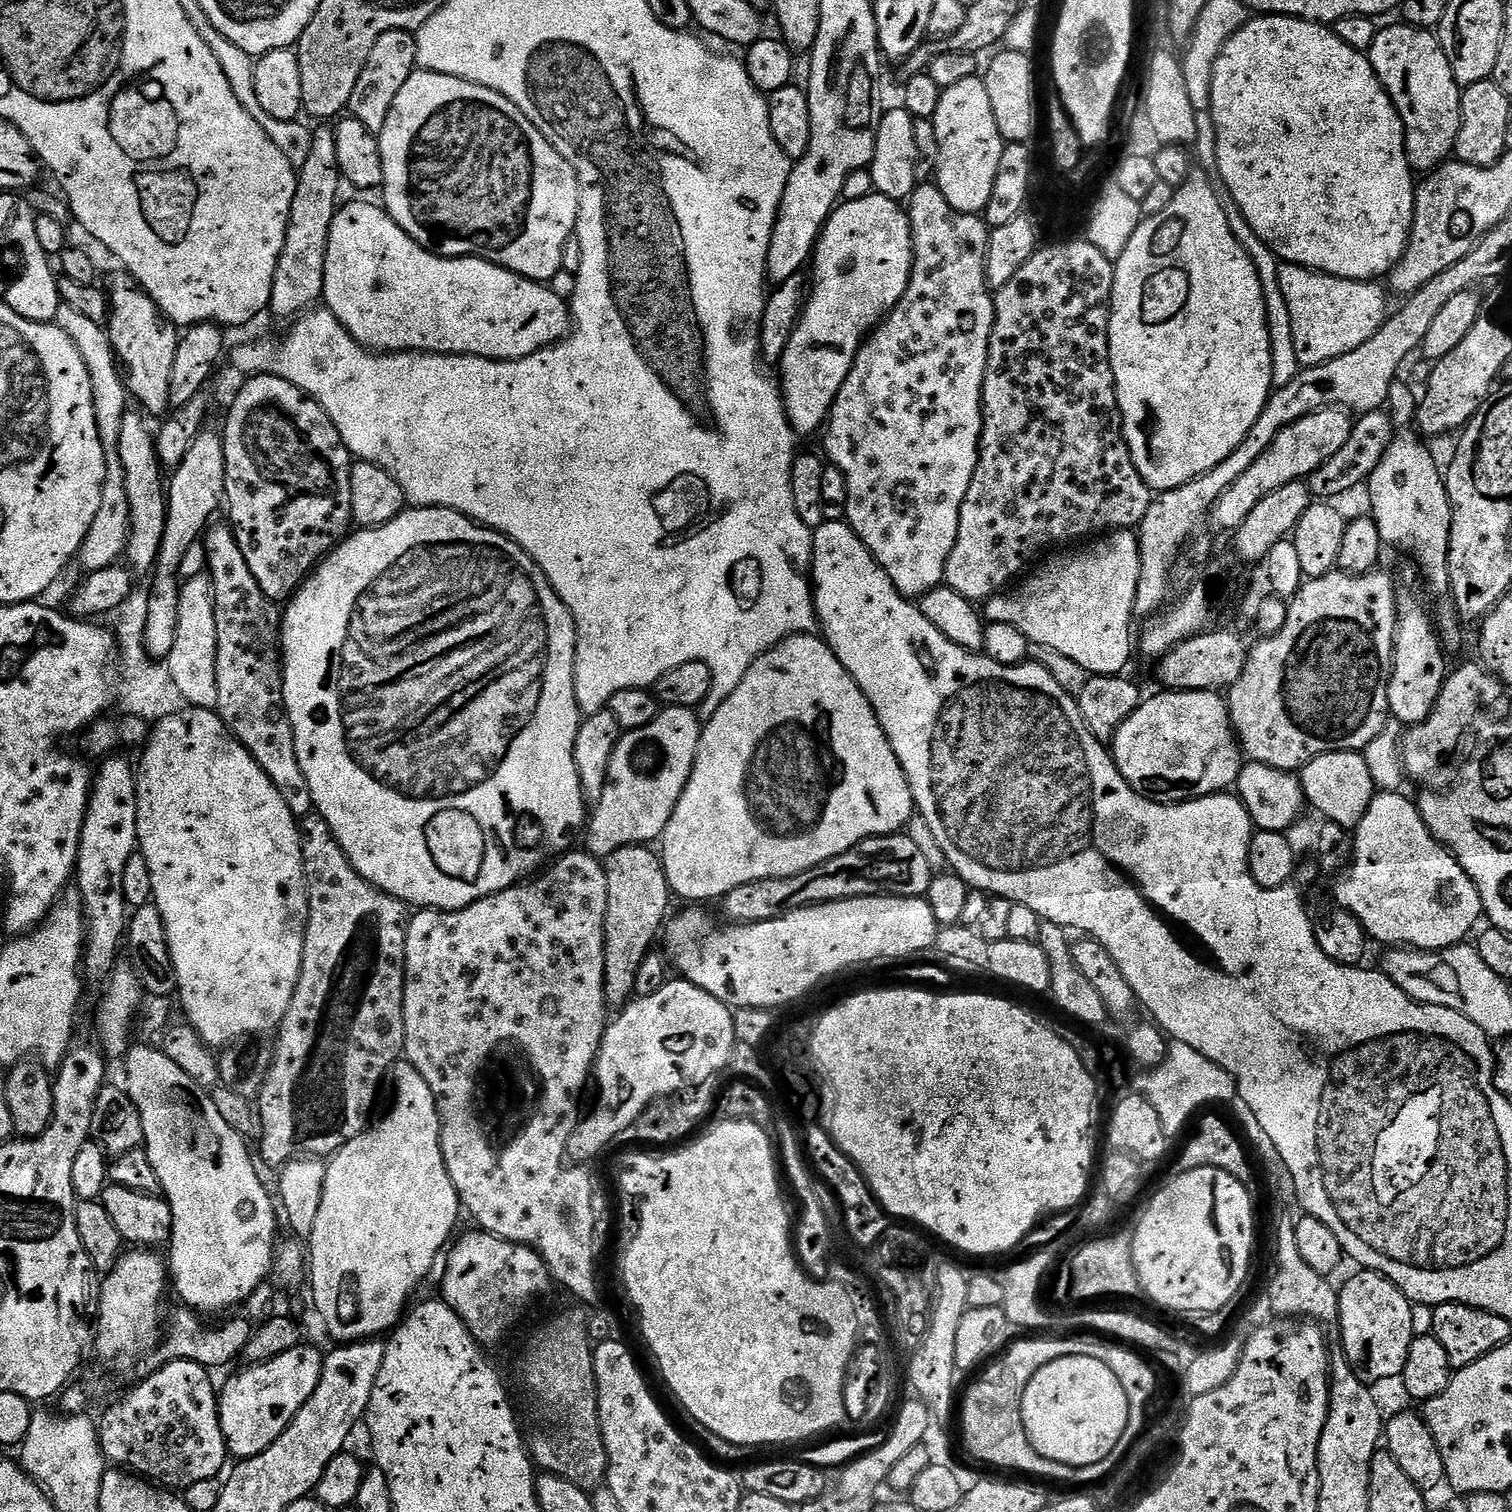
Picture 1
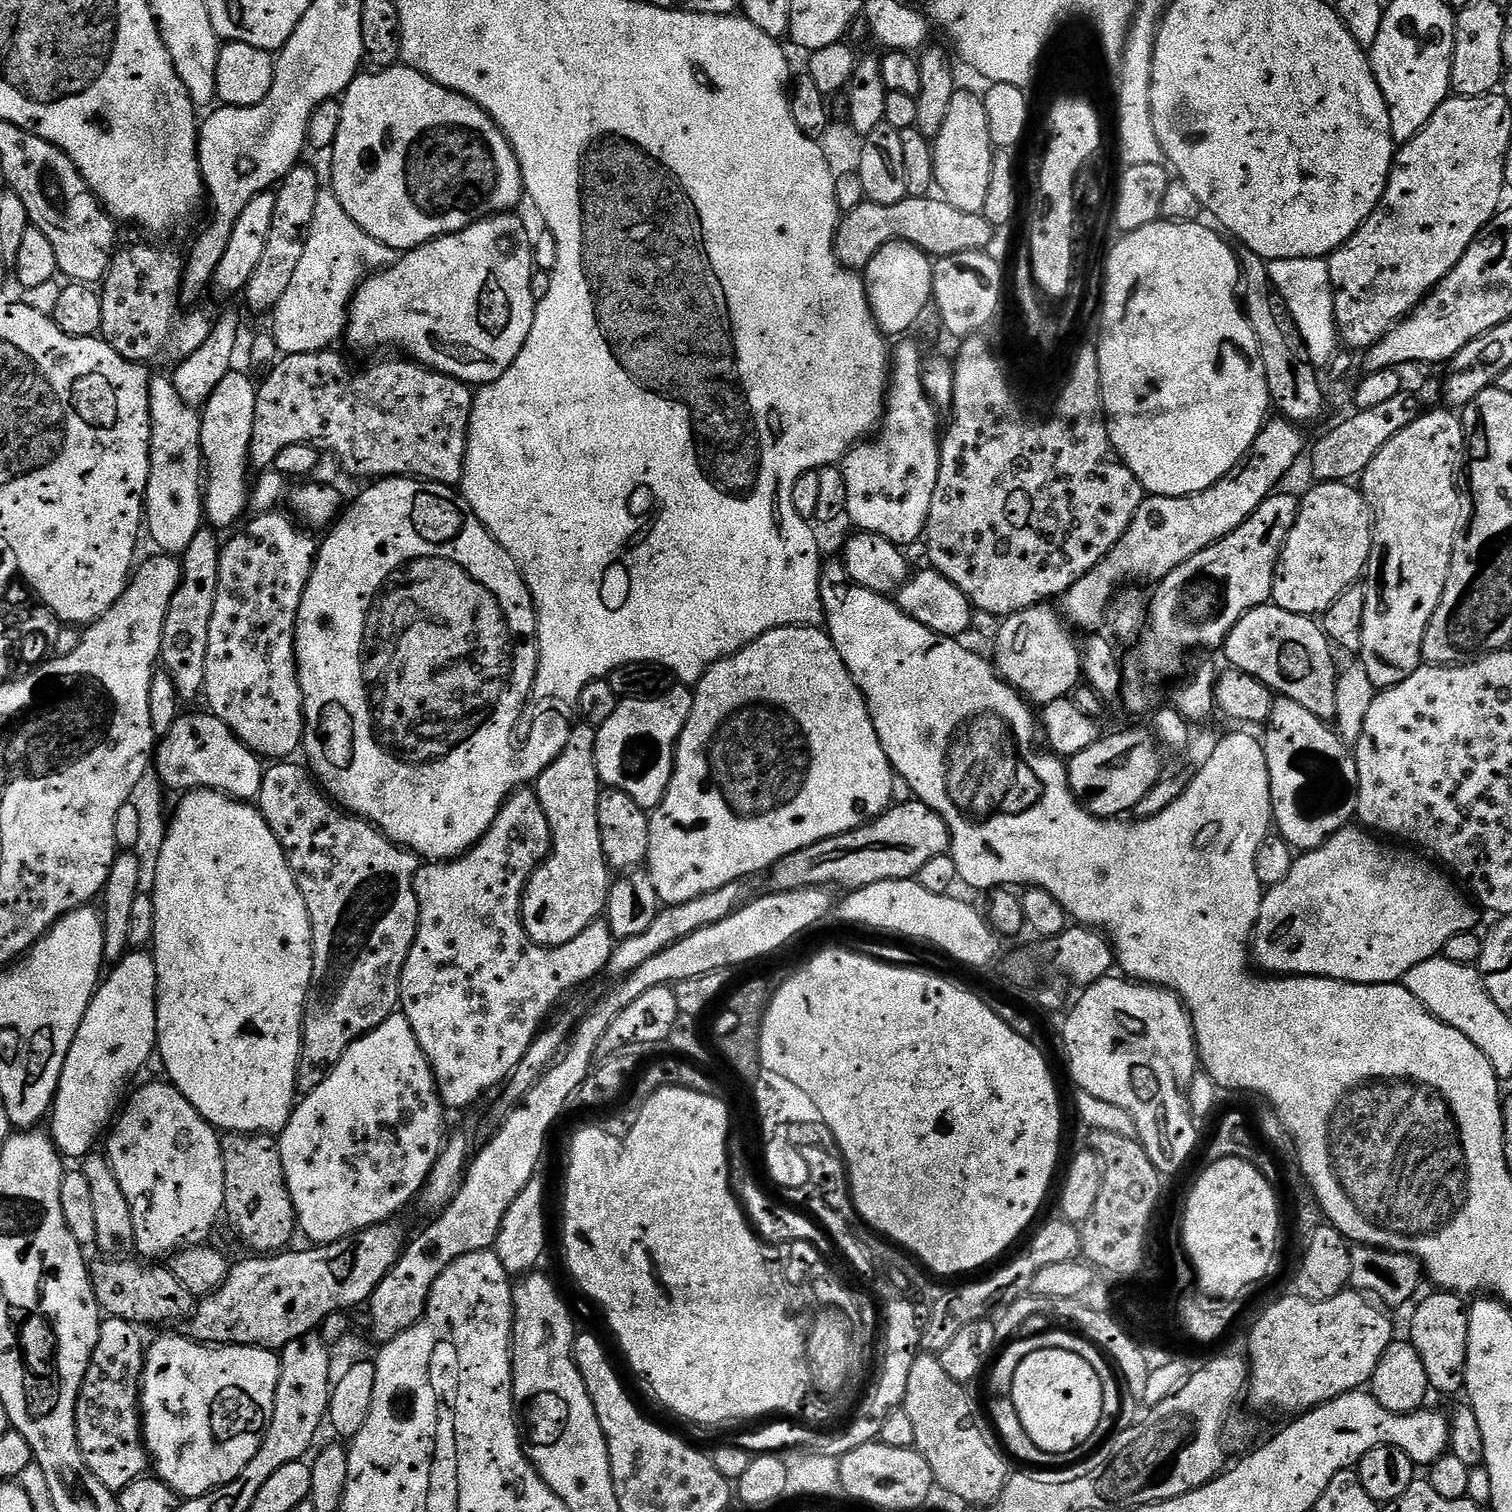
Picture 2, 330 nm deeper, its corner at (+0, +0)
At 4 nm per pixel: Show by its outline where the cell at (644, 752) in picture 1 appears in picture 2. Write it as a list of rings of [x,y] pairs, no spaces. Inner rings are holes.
[[[676,686],[663,699],[621,699],[612,717],[596,728],[596,765],[601,785],[630,794],[645,810],[659,808],[676,768],[676,743],[690,718],[692,697],[687,687]]]

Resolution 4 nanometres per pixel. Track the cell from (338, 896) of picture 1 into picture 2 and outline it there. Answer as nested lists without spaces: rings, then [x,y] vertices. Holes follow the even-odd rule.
[[[276,762],[271,765],[265,771],[264,781],[260,787],[260,795],[258,797],[258,807],[262,818],[266,818],[266,822],[270,826],[270,830],[274,830],[274,838],[278,838],[278,842],[282,846],[282,850],[288,856],[288,865],[290,870],[294,874],[294,878],[298,882],[298,890],[302,890],[302,894],[306,898],[306,906],[310,910],[310,922],[312,923],[312,985],[308,991],[308,1004],[304,1007],[304,1047],[300,1049],[300,1074],[298,1077],[298,1088],[301,1093],[307,1094],[313,1092],[314,1089],[324,1080],[325,1075],[329,1068],[336,1065],[342,1058],[344,1051],[355,1042],[358,1038],[362,1038],[370,1030],[374,1030],[378,1026],[382,1026],[382,1022],[386,1022],[390,1017],[399,1009],[400,1006],[400,979],[402,978],[402,970],[406,966],[406,958],[410,954],[410,950],[414,946],[416,941],[416,931],[420,929],[420,903],[416,897],[416,891],[414,890],[414,878],[416,877],[416,871],[420,868],[421,861],[418,859],[416,853],[408,851],[406,848],[400,847],[395,844],[389,836],[385,836],[376,825],[370,823],[368,820],[364,820],[360,816],[354,816],[351,812],[337,806],[325,793],[322,791],[317,779],[312,775],[311,771],[303,763],[292,764],[296,762]]]

